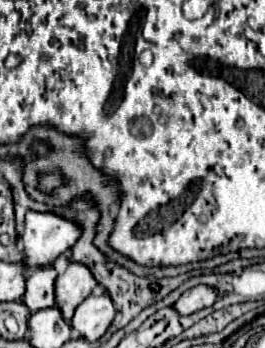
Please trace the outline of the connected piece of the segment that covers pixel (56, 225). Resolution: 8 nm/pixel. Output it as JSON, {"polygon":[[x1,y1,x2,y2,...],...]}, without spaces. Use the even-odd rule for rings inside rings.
{"polygon":[[27,212,25,216,25,234,21,238,23,264,27,270,45,268,67,248,71,248,81,236,79,226,57,216]]}

